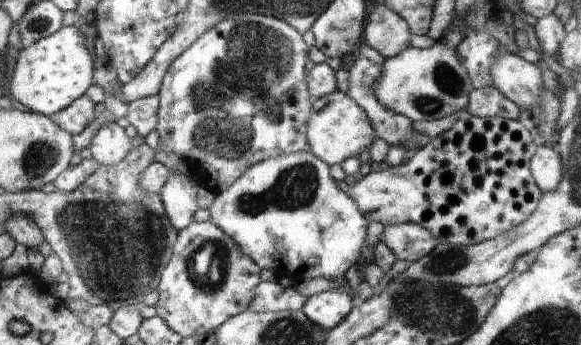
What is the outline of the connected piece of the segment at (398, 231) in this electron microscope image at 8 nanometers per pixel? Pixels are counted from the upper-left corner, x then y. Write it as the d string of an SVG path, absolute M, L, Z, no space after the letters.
M413 223L384 225L383 241L397 259L411 262L433 252L439 243L428 230Z

